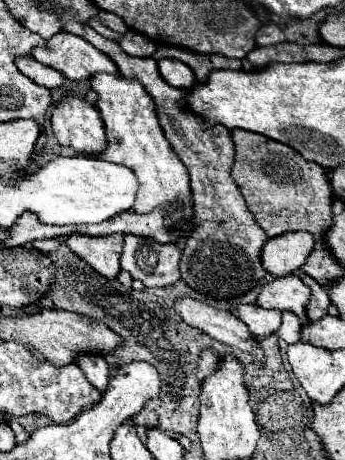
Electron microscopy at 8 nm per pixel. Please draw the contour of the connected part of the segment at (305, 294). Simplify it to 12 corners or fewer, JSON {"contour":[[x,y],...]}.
{"contour":[[296,275],[262,285],[256,305],[306,319],[310,289]]}

